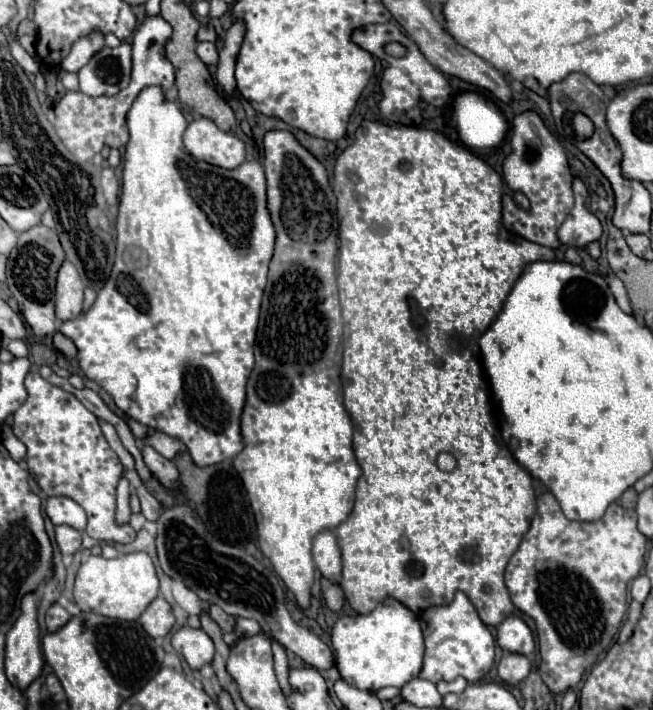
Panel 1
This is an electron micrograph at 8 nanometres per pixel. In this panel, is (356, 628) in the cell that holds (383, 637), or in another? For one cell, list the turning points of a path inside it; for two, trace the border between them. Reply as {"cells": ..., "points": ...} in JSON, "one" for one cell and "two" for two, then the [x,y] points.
{"cells":"one","points":[[369,633]]}

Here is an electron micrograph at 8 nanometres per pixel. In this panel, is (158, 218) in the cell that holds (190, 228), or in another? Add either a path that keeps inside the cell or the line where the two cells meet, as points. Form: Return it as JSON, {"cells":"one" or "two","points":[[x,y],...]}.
{"cells":"one","points":[[176,218]]}

